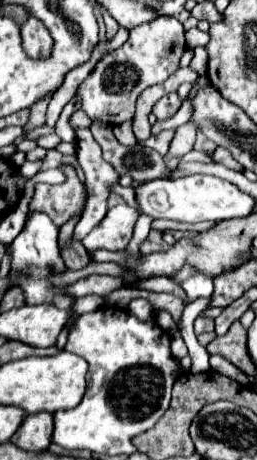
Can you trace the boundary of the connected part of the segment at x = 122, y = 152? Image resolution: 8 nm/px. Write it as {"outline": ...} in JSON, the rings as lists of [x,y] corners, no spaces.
{"outline":[[[93,121],[91,133],[103,149],[103,159],[111,163],[115,171],[119,171],[119,175],[131,175],[131,179],[135,181],[151,181],[159,177],[169,177],[175,171],[169,169],[163,157],[151,147],[145,147],[141,143],[135,143],[133,147],[121,145],[115,139],[109,123]]]}

